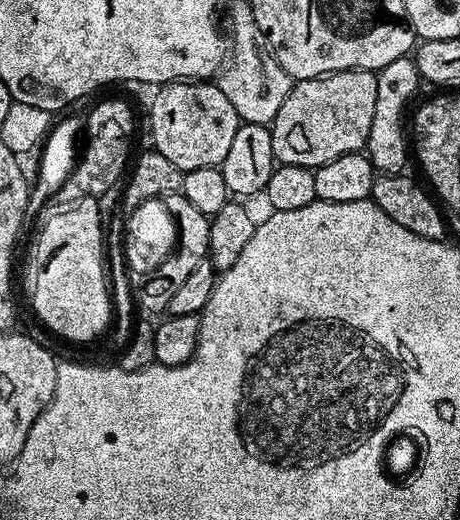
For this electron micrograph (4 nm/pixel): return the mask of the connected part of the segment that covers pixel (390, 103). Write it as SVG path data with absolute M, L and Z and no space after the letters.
M410 57L392 61L389 65L384 65L382 71L377 72L376 109L373 110L372 127L368 132L364 148L365 154L370 156L375 172L383 175L400 175L407 170L408 111L406 115L406 102L417 93L418 83L420 84L418 66Z

